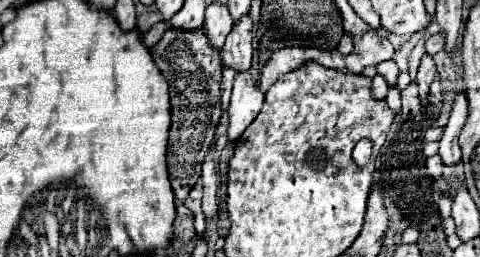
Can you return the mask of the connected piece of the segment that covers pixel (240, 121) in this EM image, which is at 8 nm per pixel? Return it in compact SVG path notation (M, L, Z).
M238 73L234 79L232 101L228 107L228 139L236 141L256 119L264 103L264 93L254 85L252 73Z

